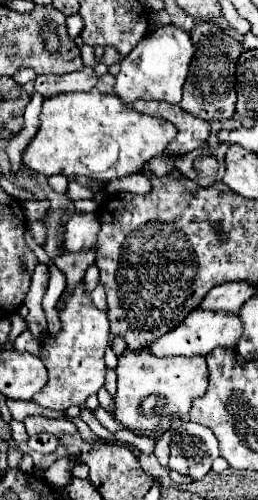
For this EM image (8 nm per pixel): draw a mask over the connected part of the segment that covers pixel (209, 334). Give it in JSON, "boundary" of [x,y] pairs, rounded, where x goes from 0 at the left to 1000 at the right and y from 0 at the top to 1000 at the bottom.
{"boundary":[[[744,622],[698,650],[659,658],[620,678],[597,678],[589,686],[566,686],[543,702],[581,702],[597,714],[643,714],[643,710],[806,710],[829,694],[907,694],[915,678],[930,674],[930,638],[922,630],[884,626],[806,626],[806,622]]]}

